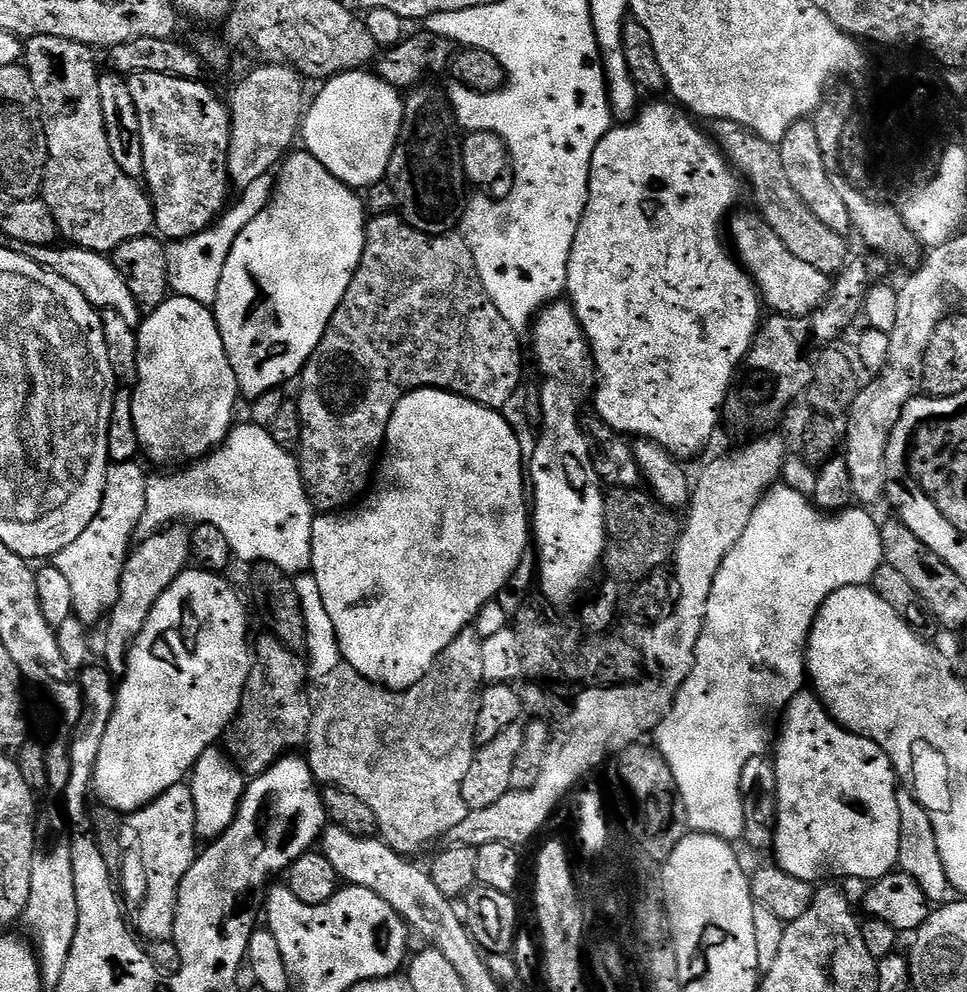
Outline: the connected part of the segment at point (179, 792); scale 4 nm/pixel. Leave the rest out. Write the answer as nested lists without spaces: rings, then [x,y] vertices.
[[[187,783],[175,784],[147,807],[131,813],[128,824],[134,828],[162,828],[162,843],[148,844],[140,850],[147,886],[145,898],[138,904],[140,913],[136,916],[136,924],[134,920],[134,928],[145,941],[146,939],[171,941],[176,921],[178,890],[182,878],[189,872],[198,855],[196,815],[191,787]]]

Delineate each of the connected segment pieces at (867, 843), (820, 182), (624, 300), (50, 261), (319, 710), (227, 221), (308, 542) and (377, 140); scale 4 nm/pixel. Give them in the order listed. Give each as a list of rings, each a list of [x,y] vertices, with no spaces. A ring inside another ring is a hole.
[[[801,690],[793,700],[789,701],[783,713],[784,729],[780,732],[780,741],[776,744],[776,822],[774,821],[774,849],[776,848],[775,867],[786,870],[786,874],[794,874],[794,878],[802,878],[809,882],[824,882],[828,872],[832,876],[849,876],[852,880],[865,880],[871,882],[881,880],[887,872],[893,871],[900,863],[900,811],[896,797],[898,773],[892,760],[870,738],[860,736],[840,727],[832,719],[827,708],[811,691]],[[796,728],[808,728],[804,737],[796,737]]]
[[[808,118],[797,120],[794,126],[790,126],[790,130],[786,130],[786,138],[780,140],[778,147],[782,154],[782,166],[786,169],[786,178],[790,186],[794,186],[798,198],[802,198],[802,202],[806,202],[806,206],[810,206],[810,211],[823,224],[830,226],[830,230],[841,234],[851,233],[853,227],[849,211],[842,202],[837,181],[826,170],[813,121]]]
[[[645,103],[635,119],[613,126],[604,135],[602,142],[598,142],[594,158],[590,162],[586,210],[582,214],[578,234],[574,234],[570,250],[566,296],[572,309],[576,311],[578,322],[582,326],[585,338],[588,339],[588,347],[592,350],[592,358],[596,362],[598,383],[594,389],[595,415],[604,420],[606,426],[625,437],[652,440],[662,445],[672,456],[685,458],[684,456],[698,455],[707,446],[708,439],[715,434],[716,423],[721,423],[728,389],[731,388],[732,381],[748,355],[752,339],[756,337],[756,329],[762,323],[762,297],[756,285],[752,283],[752,277],[737,263],[733,253],[724,249],[724,244],[720,241],[720,223],[723,222],[724,215],[726,220],[733,211],[731,208],[735,206],[736,199],[740,196],[740,188],[742,189],[741,181],[720,151],[715,139],[705,129],[704,133],[696,125],[699,123],[685,109],[675,103],[667,103]]]
[[[32,246],[27,249],[26,255],[43,268],[48,268],[54,274],[58,274],[58,278],[66,278],[66,282],[78,286],[78,290],[82,290],[82,294],[97,310],[117,311],[127,325],[135,330],[139,329],[142,323],[142,309],[138,306],[134,294],[130,294],[130,286],[126,286],[126,278],[122,278],[122,274],[118,274],[111,259],[103,252],[91,252],[75,246],[60,247]]]
[[[465,630],[461,632],[457,640],[450,642],[450,646],[446,646],[446,650],[442,650],[440,657],[430,665],[422,679],[414,686],[403,690],[393,690],[384,687],[383,684],[376,684],[374,681],[366,679],[362,674],[358,674],[358,670],[354,670],[349,664],[343,662],[336,669],[331,670],[330,674],[317,679],[314,684],[316,689],[314,687],[311,689],[312,713],[308,723],[308,738],[306,741],[308,753],[306,753],[306,759],[313,778],[321,785],[340,788],[346,794],[352,794],[354,798],[366,802],[366,806],[370,806],[370,810],[374,812],[379,839],[389,844],[401,856],[411,857],[412,852],[422,851],[431,840],[436,840],[439,836],[440,838],[447,837],[448,832],[454,830],[470,811],[462,798],[462,782],[466,778],[466,774],[472,765],[472,759],[476,757],[478,751],[476,719],[480,709],[480,694],[482,681],[484,680],[482,648],[482,640],[476,635],[475,631]]]
[[[271,175],[258,178],[258,182],[250,185],[241,195],[244,197],[241,198],[240,205],[237,208],[229,207],[212,227],[196,236],[167,245],[168,282],[175,295],[194,298],[194,302],[202,302],[209,306],[215,305],[218,298],[218,282],[222,282],[222,266],[226,266],[226,258],[230,258],[230,250],[238,234],[242,234],[242,230],[246,230],[246,226],[254,222],[258,214],[262,214],[262,210],[272,199],[273,187],[274,180]]]
[[[237,423],[228,433],[223,444],[215,452],[185,467],[177,476],[152,476],[146,490],[146,510],[140,519],[139,531],[155,534],[177,522],[197,520],[200,526],[216,526],[222,530],[233,557],[253,564],[273,564],[290,577],[307,573],[312,567],[312,521],[314,509],[304,487],[300,461],[289,449],[274,442],[271,431],[265,425]],[[232,516],[240,520],[244,528],[232,528]]]
[[[368,70],[341,72],[324,86],[316,101],[307,105],[302,121],[303,147],[334,178],[353,190],[367,190],[387,177],[392,155],[402,139],[405,97]]]

